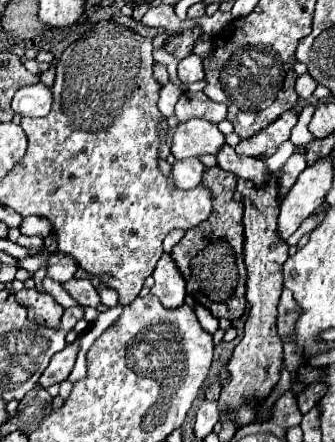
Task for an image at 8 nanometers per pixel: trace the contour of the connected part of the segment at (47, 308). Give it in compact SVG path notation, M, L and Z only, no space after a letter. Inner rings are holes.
M24 287L22 291L16 293L16 301L20 305L26 305L30 321L36 321L38 325L44 325L44 327L60 325L60 317L64 313L64 309L46 291Z

